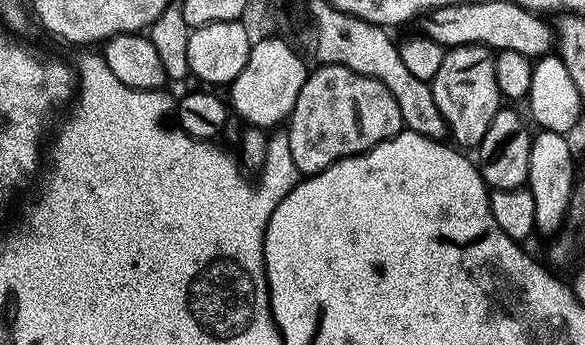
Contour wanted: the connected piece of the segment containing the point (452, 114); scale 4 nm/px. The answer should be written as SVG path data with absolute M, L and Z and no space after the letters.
M486 46L452 47L444 53L437 75L429 85L448 133L454 138L452 141L461 148L478 147L494 114L501 109L501 95L495 75L495 54Z

